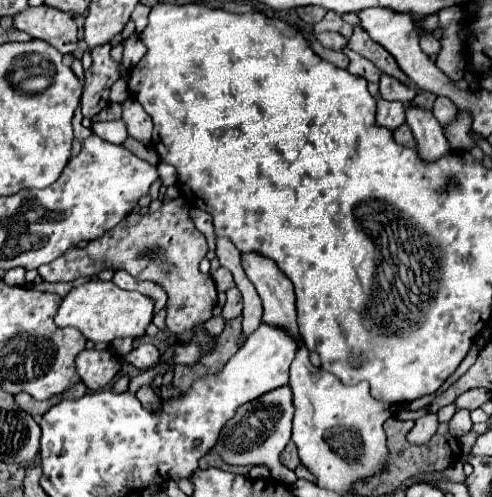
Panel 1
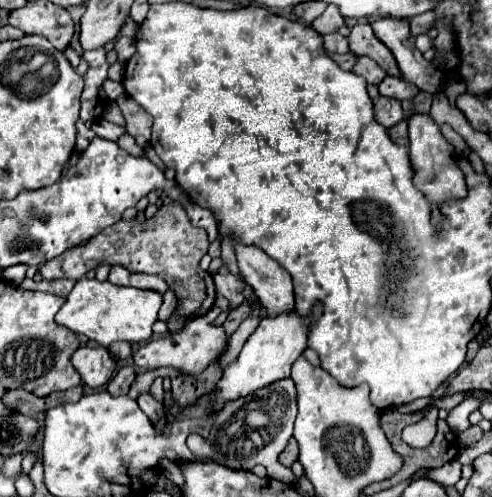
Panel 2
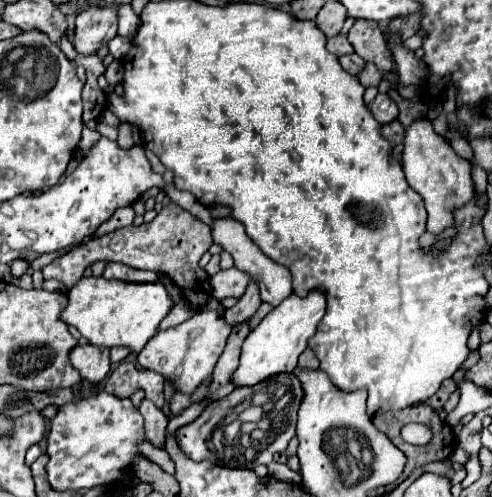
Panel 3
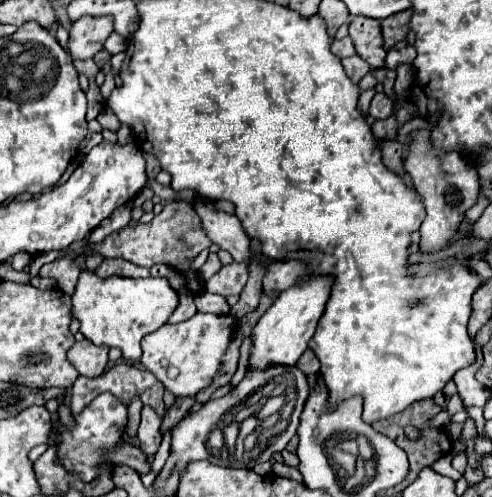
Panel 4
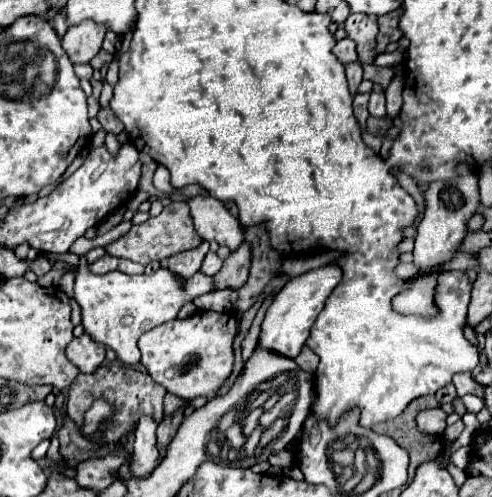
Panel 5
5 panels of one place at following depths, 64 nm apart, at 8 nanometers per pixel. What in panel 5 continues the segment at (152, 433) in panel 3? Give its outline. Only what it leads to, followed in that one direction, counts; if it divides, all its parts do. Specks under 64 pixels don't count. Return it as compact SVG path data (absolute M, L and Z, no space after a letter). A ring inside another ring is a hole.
M142 416L136 426L136 442L134 442L134 462L130 464L132 474L136 478L144 478L148 472L156 468L158 448L156 448L156 422L152 416Z

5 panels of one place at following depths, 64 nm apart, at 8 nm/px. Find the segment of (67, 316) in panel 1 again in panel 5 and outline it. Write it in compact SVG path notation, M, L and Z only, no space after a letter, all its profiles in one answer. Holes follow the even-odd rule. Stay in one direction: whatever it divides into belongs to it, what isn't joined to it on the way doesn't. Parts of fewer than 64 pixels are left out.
M81 255L74 284L74 300L78 302L82 312L84 334L88 334L94 342L106 344L108 348L116 350L118 358L124 364L134 366L140 362L138 338L144 332L174 320L186 302L190 302L198 294L212 290L212 278L202 272L196 272L192 278L188 278L184 286L180 286L180 280L168 268L160 268L154 274L142 276L128 276L122 272L108 272L104 276L96 276L88 272L86 257Z

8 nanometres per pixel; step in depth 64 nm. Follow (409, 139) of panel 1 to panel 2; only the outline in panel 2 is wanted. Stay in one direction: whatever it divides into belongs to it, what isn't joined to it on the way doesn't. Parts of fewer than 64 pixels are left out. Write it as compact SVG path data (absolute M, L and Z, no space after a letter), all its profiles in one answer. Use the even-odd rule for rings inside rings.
M402 120L400 124L392 126L392 130L388 130L390 138L398 144L398 146L408 146L408 126L406 126L406 120Z

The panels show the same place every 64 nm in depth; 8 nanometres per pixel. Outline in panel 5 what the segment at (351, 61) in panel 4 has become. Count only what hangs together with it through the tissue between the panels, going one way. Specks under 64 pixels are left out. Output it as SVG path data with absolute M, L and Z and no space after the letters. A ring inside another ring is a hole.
M356 60L356 62L352 62L352 64L348 64L346 66L346 76L348 76L348 86L350 86L350 92L352 94L356 94L356 88L358 88L358 84L362 82L362 64Z

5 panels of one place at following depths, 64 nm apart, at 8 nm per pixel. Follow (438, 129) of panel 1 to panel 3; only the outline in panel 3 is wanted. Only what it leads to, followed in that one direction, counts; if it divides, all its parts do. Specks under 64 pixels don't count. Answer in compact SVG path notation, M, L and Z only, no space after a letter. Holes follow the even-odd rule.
M418 118L406 128L402 166L406 172L408 184L424 198L428 210L428 232L440 234L450 228L454 222L454 210L464 206L474 198L474 182L472 182L472 164L460 158L452 146L434 132L434 126L428 118Z

